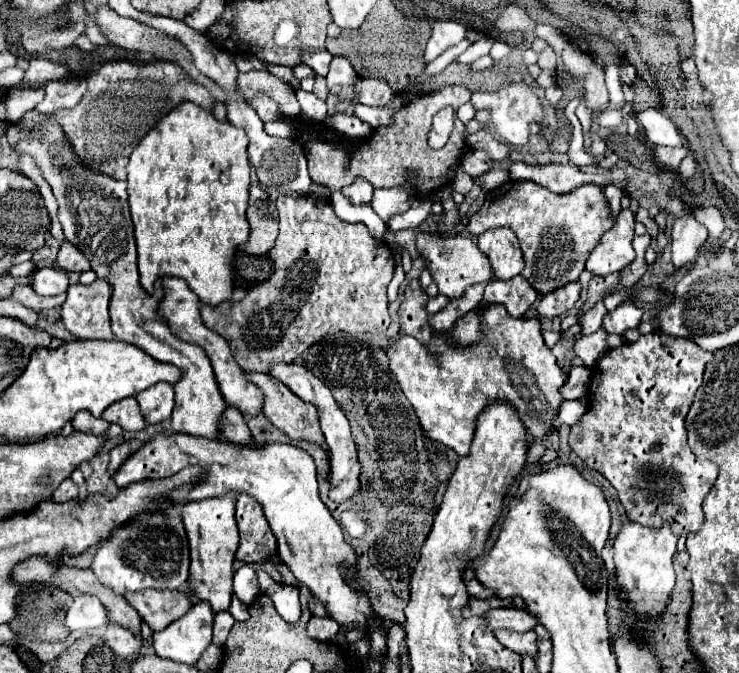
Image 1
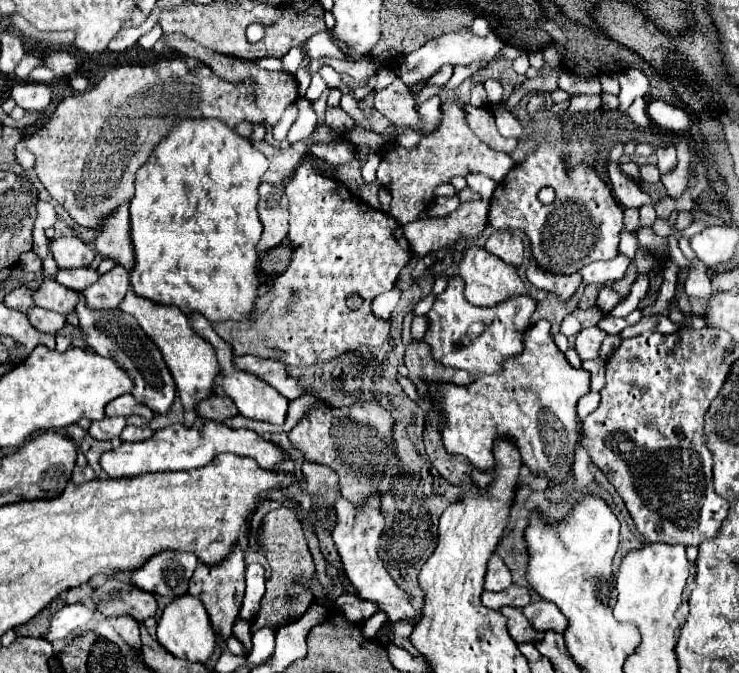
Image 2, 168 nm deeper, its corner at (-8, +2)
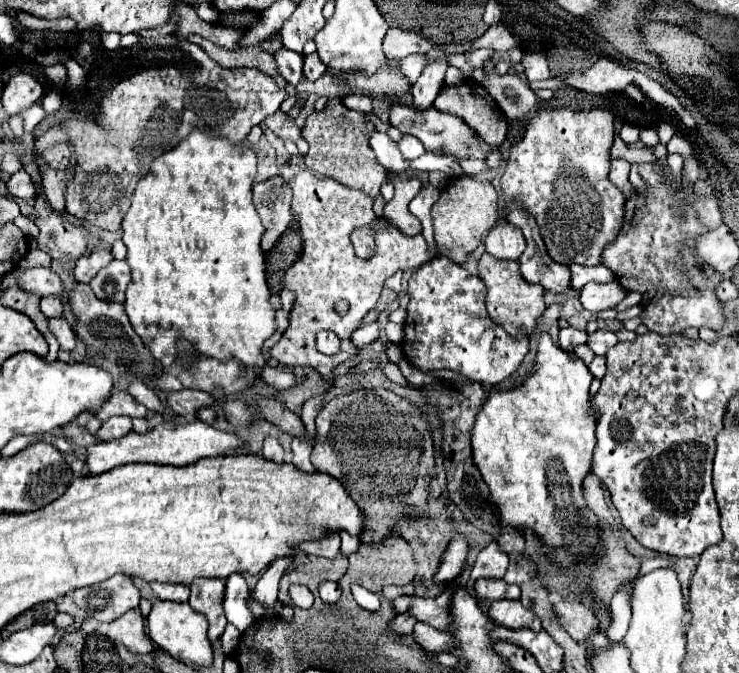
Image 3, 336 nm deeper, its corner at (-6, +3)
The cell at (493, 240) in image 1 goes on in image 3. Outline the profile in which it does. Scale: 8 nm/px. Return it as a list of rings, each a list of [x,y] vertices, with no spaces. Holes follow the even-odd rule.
[[[498,221],[488,231],[484,245],[486,251],[498,259],[518,259],[526,249],[522,231],[508,221]]]

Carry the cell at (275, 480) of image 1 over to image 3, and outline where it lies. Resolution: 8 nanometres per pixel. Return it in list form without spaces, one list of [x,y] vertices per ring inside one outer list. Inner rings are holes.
[[[200,419],[194,421],[186,421],[186,423],[178,423],[178,425],[156,425],[150,433],[134,433],[130,431],[128,435],[124,435],[122,439],[116,441],[102,441],[102,443],[94,443],[90,445],[86,451],[86,467],[92,475],[100,475],[106,473],[114,467],[126,465],[126,463],[156,463],[156,465],[174,465],[174,467],[184,467],[190,465],[202,457],[216,457],[216,455],[224,455],[224,453],[236,453],[240,449],[240,439],[236,435],[218,431],[206,423],[202,423]]]

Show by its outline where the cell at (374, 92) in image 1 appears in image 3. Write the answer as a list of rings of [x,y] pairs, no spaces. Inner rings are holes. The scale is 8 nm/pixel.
[[[394,103],[390,107],[390,117],[388,121],[400,129],[402,133],[414,135],[422,141],[426,151],[436,151],[436,153],[446,153],[446,155],[454,155],[460,165],[462,171],[466,175],[482,175],[488,171],[486,167],[486,151],[482,149],[482,143],[478,141],[476,133],[470,129],[470,125],[466,121],[462,121],[460,117],[452,115],[452,113],[444,113],[438,109],[426,109],[426,111],[416,111],[416,109],[406,109],[406,105],[402,103]]]

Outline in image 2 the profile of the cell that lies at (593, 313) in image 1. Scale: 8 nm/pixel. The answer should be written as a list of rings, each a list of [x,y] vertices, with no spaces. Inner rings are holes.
[[[592,326],[592,328],[584,328],[578,332],[576,336],[576,352],[582,360],[592,360],[598,356],[598,350],[600,350],[600,344],[602,340],[606,338],[606,332],[600,330],[598,326]]]

